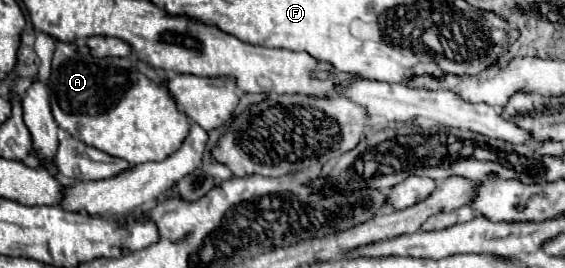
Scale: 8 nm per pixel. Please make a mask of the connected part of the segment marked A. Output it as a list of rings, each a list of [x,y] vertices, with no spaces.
[[[59,43],[51,61],[51,109],[57,125],[71,137],[133,165],[163,161],[189,133],[189,119],[161,87],[153,67],[127,57],[91,57],[83,43]]]

